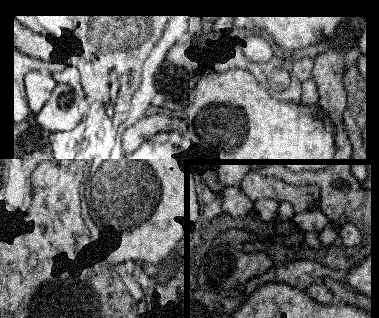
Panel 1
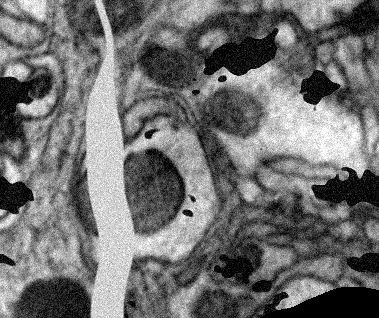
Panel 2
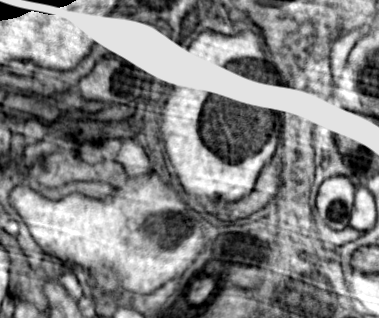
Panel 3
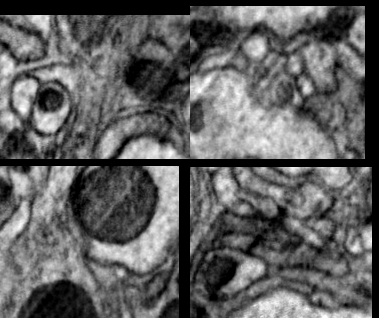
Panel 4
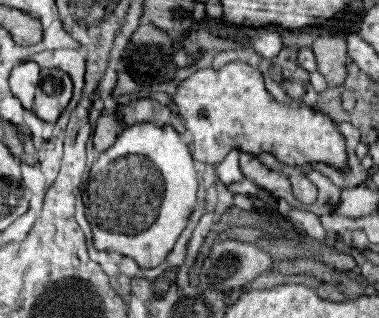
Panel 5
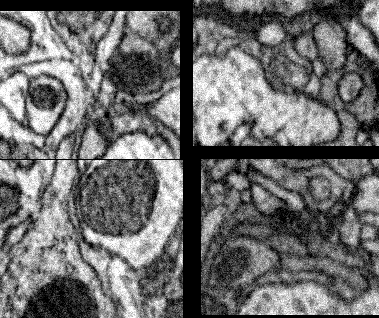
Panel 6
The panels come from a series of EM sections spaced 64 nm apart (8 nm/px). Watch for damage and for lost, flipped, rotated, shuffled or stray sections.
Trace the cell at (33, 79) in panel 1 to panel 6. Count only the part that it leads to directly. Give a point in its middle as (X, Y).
(12, 93)

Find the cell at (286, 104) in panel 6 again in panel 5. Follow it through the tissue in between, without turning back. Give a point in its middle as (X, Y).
(295, 134)

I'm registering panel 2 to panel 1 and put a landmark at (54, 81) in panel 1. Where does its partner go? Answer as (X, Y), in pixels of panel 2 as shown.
(32, 66)

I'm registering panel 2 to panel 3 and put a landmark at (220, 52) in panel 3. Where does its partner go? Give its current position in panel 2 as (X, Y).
(160, 243)

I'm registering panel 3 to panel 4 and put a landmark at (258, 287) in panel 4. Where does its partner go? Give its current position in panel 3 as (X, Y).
(84, 67)

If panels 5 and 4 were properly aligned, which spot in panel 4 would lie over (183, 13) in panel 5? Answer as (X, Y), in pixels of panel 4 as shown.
(183, 28)

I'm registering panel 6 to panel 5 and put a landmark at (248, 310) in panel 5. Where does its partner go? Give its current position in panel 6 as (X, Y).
(259, 306)

